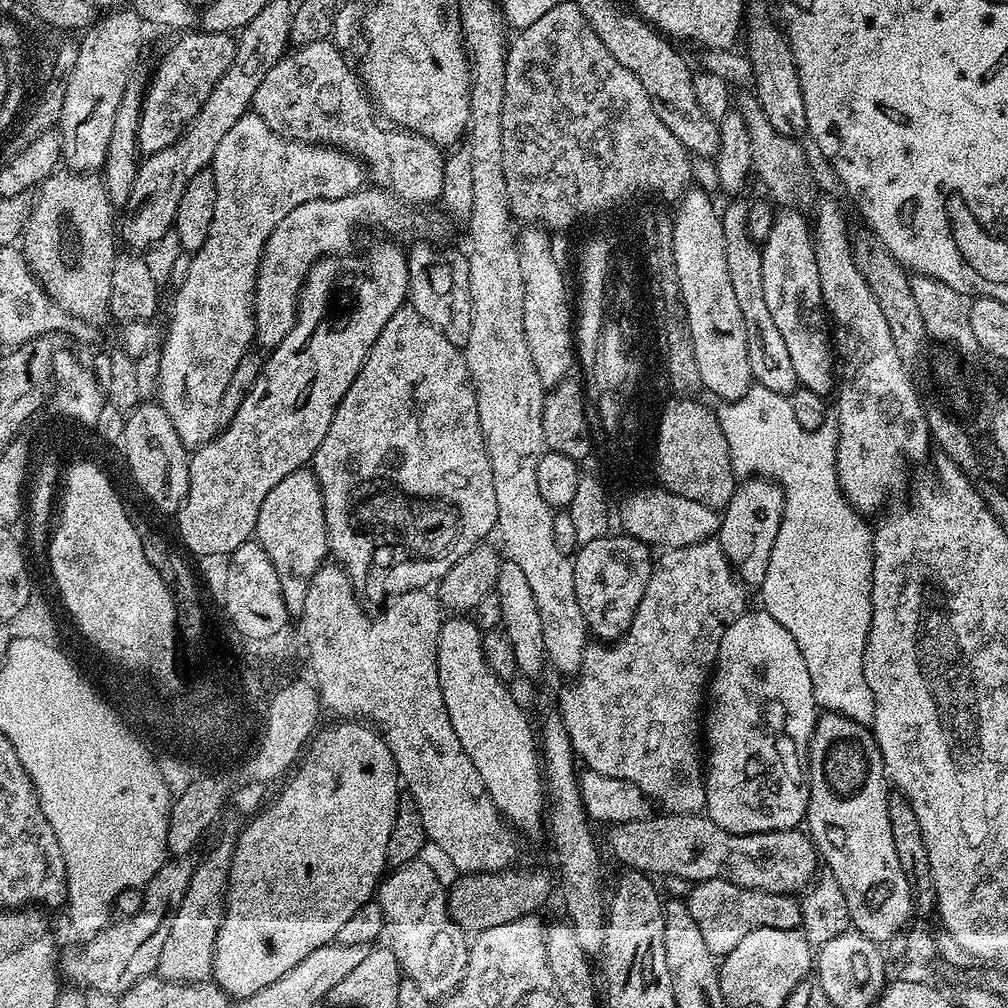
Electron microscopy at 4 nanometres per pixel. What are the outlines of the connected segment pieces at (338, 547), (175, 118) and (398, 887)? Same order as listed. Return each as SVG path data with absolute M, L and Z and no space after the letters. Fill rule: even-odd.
M411 303L403 304L390 318L390 322L386 322L386 326L382 326L382 334L378 334L378 338L374 342L374 346L370 346L368 356L364 360L363 366L358 370L358 374L354 378L354 382L350 382L350 386L346 390L346 394L342 394L342 398L338 402L338 406L334 410L334 418L330 418L330 426L326 430L326 438L322 438L322 442L318 446L318 450L312 455L310 461L312 473L318 478L320 483L320 493L322 494L322 502L324 503L324 517L326 518L326 530L328 531L328 547L331 555L334 557L335 563L344 569L344 573L352 580L352 589L355 590L357 597L361 601L369 600L372 604L383 605L385 603L384 596L387 598L395 598L401 596L403 592L414 592L417 590L427 589L429 586L435 585L450 570L450 566L454 566L454 562L458 562L458 558L462 558L462 554L469 552L471 548L475 548L488 535L493 535L496 528L496 519L498 518L498 498L494 498L494 470L490 470L490 458L486 450L486 442L482 434L482 422L478 418L478 402L476 401L476 385L472 382L472 376L468 372L466 366L466 358L463 351L454 343L450 342L450 338L446 338L446 334L439 332L430 322L426 322L426 318L422 318L422 314L418 314L418 310L414 310Z
M200 30L197 36L188 35L192 34L181 35L184 37L181 38L180 44L167 50L163 58L168 61L168 65L157 63L155 65L157 72L153 74L152 81L150 79L147 81L144 104L140 108L140 129L138 130L138 148L141 153L157 152L170 146L176 137L192 123L198 110L206 102L210 90L220 79L220 75L233 63L236 41L229 33ZM204 68L212 68L212 72L202 74L206 72ZM180 72L194 72L194 74L180 74Z
M424 858L392 868L378 885L378 903L384 911L386 940L392 943L390 950L401 969L411 979L419 980L421 990L429 997L440 998L450 986L459 984L468 965L470 940L448 912L446 884Z

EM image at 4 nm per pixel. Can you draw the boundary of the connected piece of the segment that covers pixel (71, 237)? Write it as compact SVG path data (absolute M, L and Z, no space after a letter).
M57 170L53 172L51 176L44 179L44 183L39 185L35 195L36 194L37 196L34 196L34 203L32 205L32 212L28 216L28 221L26 222L26 226L22 233L22 251L24 253L24 259L28 261L33 274L36 275L42 287L44 287L44 290L48 292L50 298L52 298L54 302L60 304L72 316L84 321L88 326L102 323L104 319L109 319L110 316L110 309L108 306L108 303L110 302L110 286L112 285L114 262L118 255L118 247L116 248L118 236L114 231L114 224L112 228L112 211L114 211L114 205L112 199L108 197L108 191L104 188L103 179L96 174L81 174L79 172Z

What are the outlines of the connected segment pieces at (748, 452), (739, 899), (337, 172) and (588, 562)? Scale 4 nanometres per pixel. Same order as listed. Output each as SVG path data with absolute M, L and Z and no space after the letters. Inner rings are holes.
M759 386L749 388L745 396L725 403L723 407L718 415L729 443L735 475L774 480L784 492L784 513L770 554L770 570L766 570L766 578L758 585L758 592L764 595L763 611L778 618L778 622L790 630L790 638L798 642L806 670L810 670L817 705L859 724L871 725L874 698L870 686L866 686L864 651L872 617L873 529L870 524L868 528L864 521L867 519L852 507L840 488L836 473L836 425L825 422L813 432L802 430L798 418L794 418L791 399Z
M697 880L686 895L690 918L698 922L698 931L712 953L722 958L750 934L759 928L790 930L800 928L800 900L792 894L763 892L760 888L743 888L729 880Z
M245 114L226 130L222 137L222 142L218 142L218 150L214 154L210 165L210 171L216 183L216 201L214 202L214 222L210 222L210 230L207 238L202 242L202 246L197 252L191 253L188 264L188 277L180 284L180 289L176 292L176 297L172 300L172 317L168 320L168 328L163 333L163 341L158 348L158 359L160 369L157 372L156 382L158 385L158 402L170 414L170 422L174 422L174 430L178 430L178 438L182 438L184 447L195 450L209 444L215 440L221 431L222 425L218 418L218 406L222 402L222 394L226 394L226 386L230 386L230 378L234 378L234 370L238 367L238 362L242 361L244 355L253 347L256 340L256 314L254 311L254 297L256 295L256 276L260 273L260 260L264 256L264 247L270 238L270 234L294 210L294 206L302 206L302 202L311 200L333 200L334 198L346 198L352 192L361 191L366 180L366 172L359 160L349 152L342 152L339 148L329 148L323 144L302 144L298 140L286 140L279 136L262 118L255 114Z
M605 534L579 545L572 560L574 594L578 594L582 618L588 623L589 633L600 642L615 642L626 634L642 594L646 594L654 567L654 552L648 544L627 534L612 535Z

